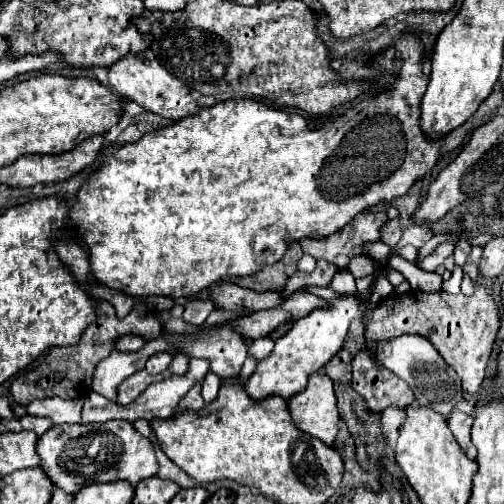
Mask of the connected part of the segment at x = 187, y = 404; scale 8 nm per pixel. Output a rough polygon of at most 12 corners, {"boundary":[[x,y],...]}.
{"boundary":[[199,384],[185,394],[175,412],[201,410],[205,406]]}

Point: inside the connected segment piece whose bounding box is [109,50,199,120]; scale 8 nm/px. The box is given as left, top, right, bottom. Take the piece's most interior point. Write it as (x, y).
(142, 79)

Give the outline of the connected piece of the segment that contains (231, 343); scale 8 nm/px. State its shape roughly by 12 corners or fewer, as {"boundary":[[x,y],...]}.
{"boundary":[[231,326],[177,340],[189,356],[211,360],[221,378],[237,378],[247,346]]}

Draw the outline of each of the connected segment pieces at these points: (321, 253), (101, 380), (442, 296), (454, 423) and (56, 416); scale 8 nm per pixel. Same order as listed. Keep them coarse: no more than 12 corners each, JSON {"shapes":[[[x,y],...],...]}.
{"shapes":[[[363,212],[327,238],[299,240],[305,254],[347,268],[379,240],[387,214]],[[163,338],[139,352],[113,350],[97,366],[93,390],[115,402],[119,384],[143,370]],[[477,284],[391,294],[365,340],[421,334],[475,394],[499,330]],[[457,410],[449,414],[449,428],[471,460],[477,448],[471,442],[473,416]],[[84,399],[34,400],[33,416],[49,416],[55,424],[81,422]]]}

